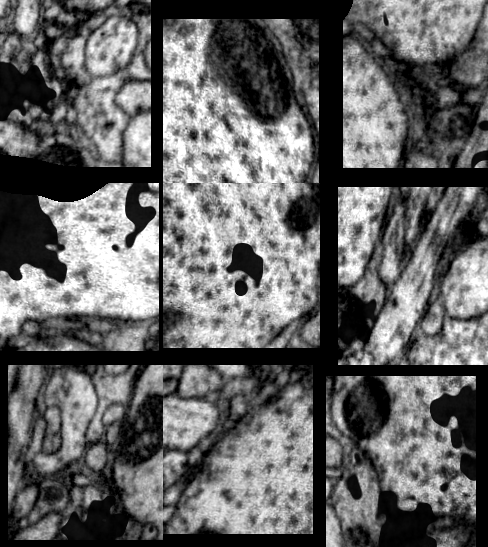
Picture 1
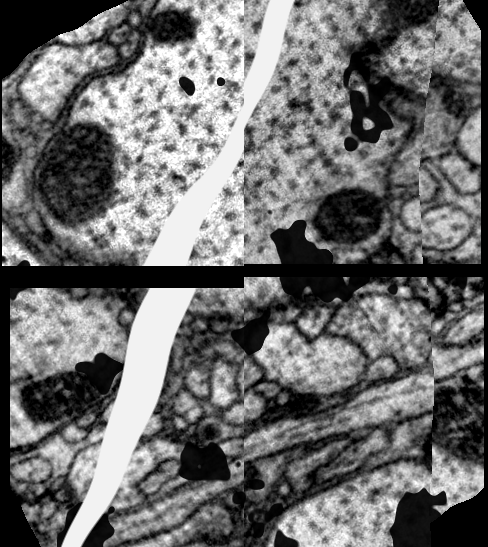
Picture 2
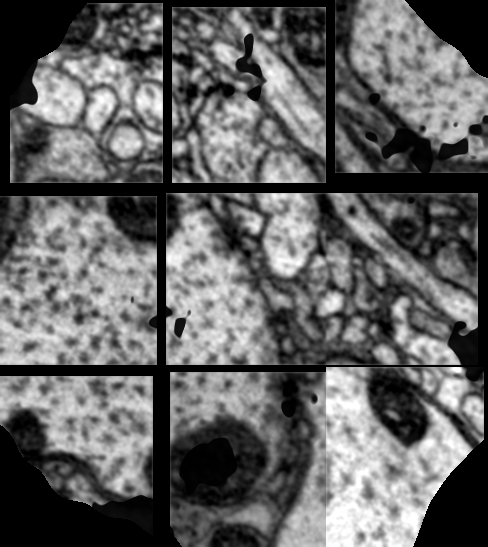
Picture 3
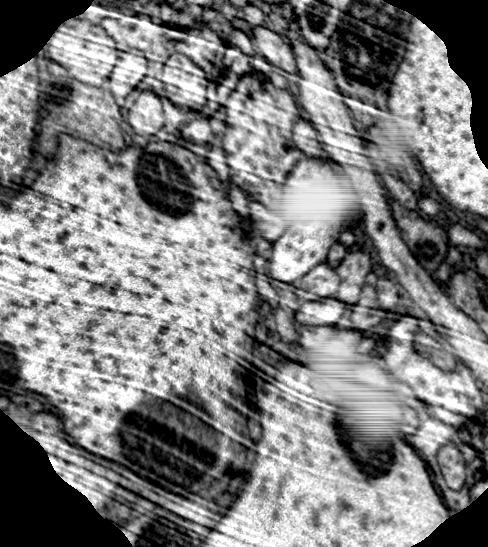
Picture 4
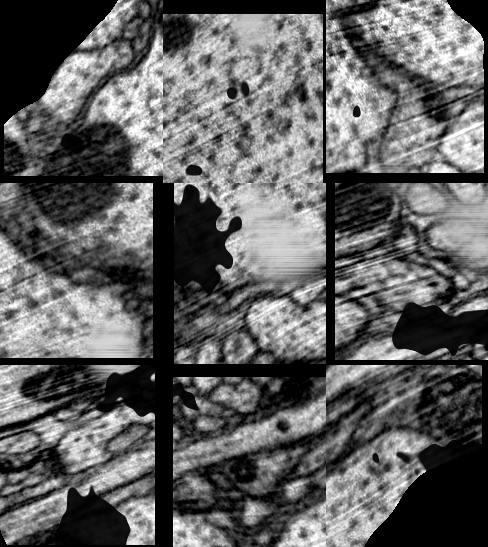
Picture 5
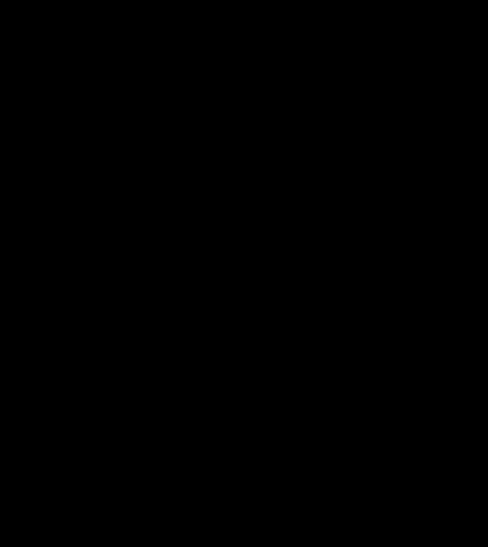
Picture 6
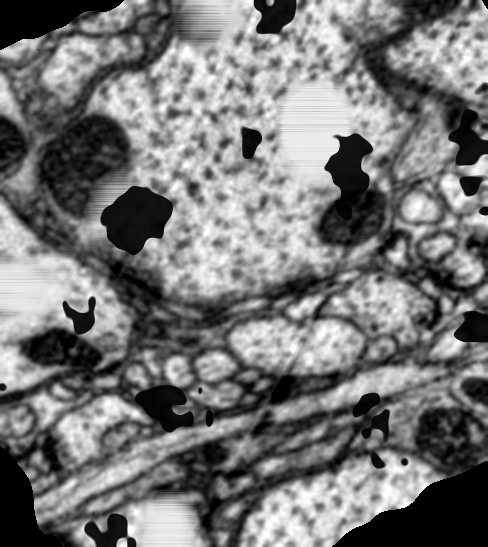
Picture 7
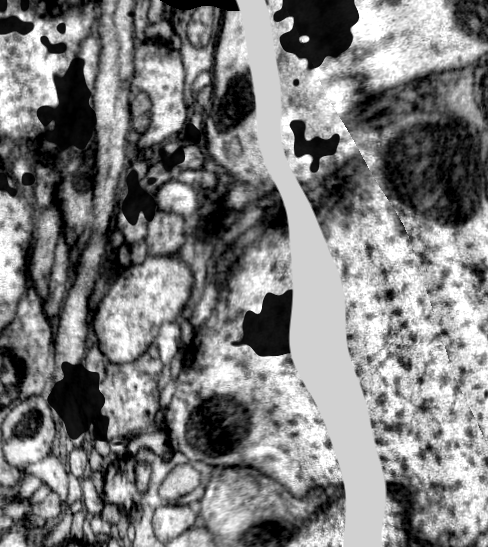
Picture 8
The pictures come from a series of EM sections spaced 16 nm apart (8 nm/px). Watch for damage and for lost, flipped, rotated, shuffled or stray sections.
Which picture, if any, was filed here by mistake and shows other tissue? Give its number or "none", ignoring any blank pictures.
none

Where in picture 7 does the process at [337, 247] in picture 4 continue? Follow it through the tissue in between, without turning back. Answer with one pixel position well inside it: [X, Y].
[246, 376]

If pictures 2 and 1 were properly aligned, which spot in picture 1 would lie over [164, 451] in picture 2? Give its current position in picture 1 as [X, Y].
[68, 450]

